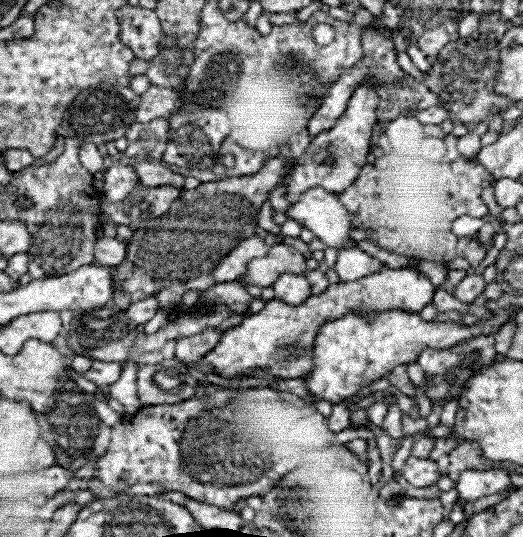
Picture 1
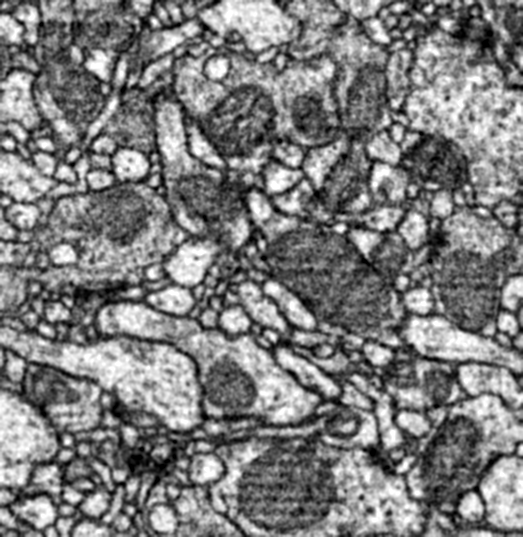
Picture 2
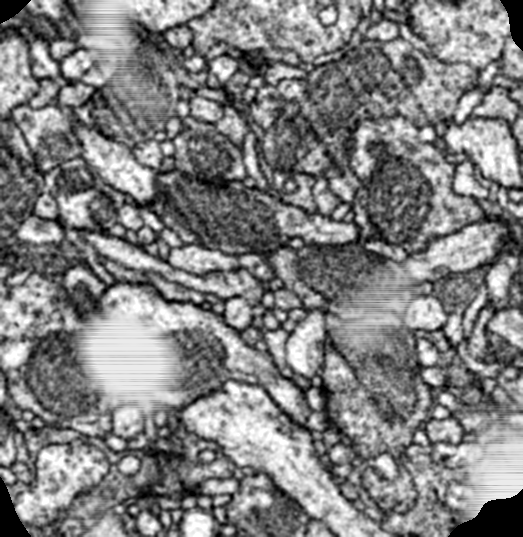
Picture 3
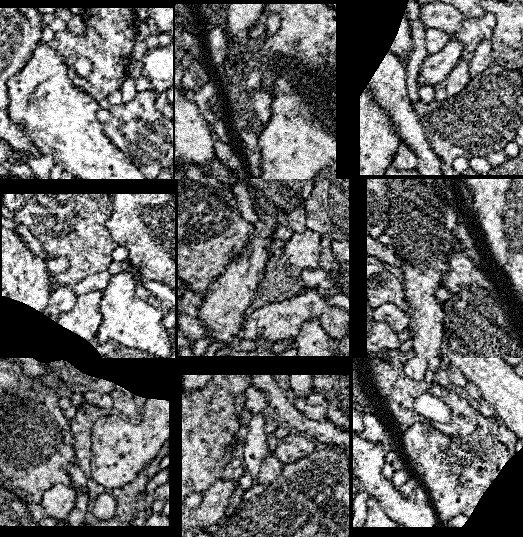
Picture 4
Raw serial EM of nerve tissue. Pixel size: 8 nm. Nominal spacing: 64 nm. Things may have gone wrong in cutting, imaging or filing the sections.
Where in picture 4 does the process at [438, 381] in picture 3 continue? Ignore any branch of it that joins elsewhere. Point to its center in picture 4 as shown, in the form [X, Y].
[374, 428]

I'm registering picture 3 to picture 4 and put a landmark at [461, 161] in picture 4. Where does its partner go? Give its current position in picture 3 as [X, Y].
[179, 90]

